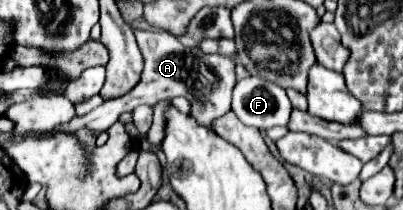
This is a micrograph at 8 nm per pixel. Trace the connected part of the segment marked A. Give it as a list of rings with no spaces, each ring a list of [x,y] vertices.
[[[132,28],[132,32],[134,32],[134,36],[136,36],[138,48],[140,48],[140,52],[142,52],[142,56],[144,56],[144,62],[146,62],[142,80],[140,80],[128,94],[124,94],[124,96],[120,96],[120,98],[116,98],[116,100],[108,100],[108,102],[104,102],[102,106],[94,108],[92,112],[88,112],[88,114],[84,114],[84,116],[74,116],[70,122],[58,126],[56,130],[58,130],[58,132],[62,132],[62,130],[64,130],[64,132],[74,132],[74,130],[80,130],[80,128],[108,130],[108,128],[118,120],[118,116],[120,116],[122,112],[132,112],[136,106],[148,104],[148,94],[186,94],[186,98],[188,98],[190,104],[192,104],[190,116],[192,116],[198,124],[206,126],[212,134],[216,134],[214,128],[212,128],[214,120],[232,110],[230,104],[232,104],[232,90],[234,90],[234,86],[236,86],[236,76],[234,76],[236,56],[230,56],[230,58],[228,58],[228,56],[220,56],[220,54],[204,54],[204,52],[200,52],[200,48],[184,48],[184,46],[182,46],[172,34],[168,34],[168,32],[146,32],[146,30],[140,30],[140,28]]]

